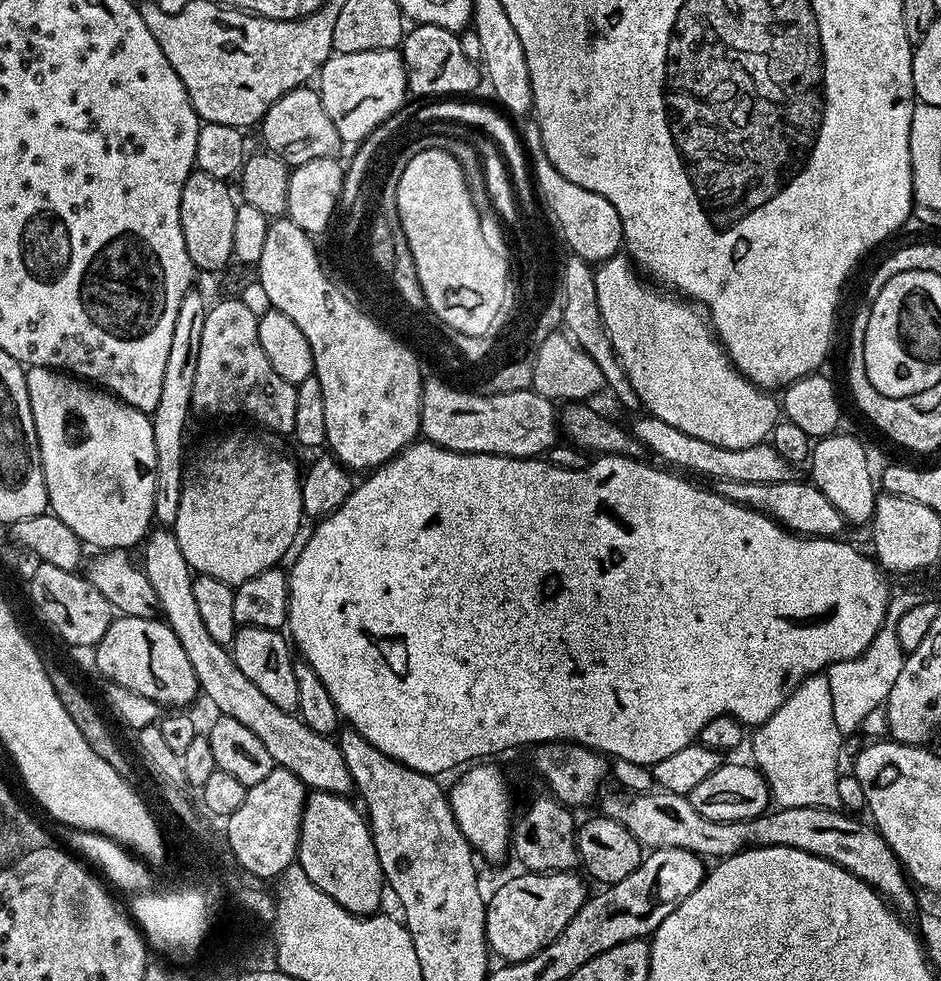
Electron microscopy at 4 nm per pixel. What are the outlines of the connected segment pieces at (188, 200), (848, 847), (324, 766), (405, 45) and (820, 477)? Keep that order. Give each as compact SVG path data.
M193 170L182 186L180 221L182 234L186 238L186 250L197 269L219 273L229 267L233 259L234 214L237 201L228 193L229 185L223 180L210 178L210 174Z
M651 790L622 795L624 796L605 798L603 815L626 826L626 830L630 830L630 834L634 834L634 838L645 849L681 848L709 861L712 859L712 862L737 856L745 848L787 846L806 850L815 856L832 860L850 874L862 878L871 888L875 888L897 913L917 911L918 896L905 868L900 865L900 859L893 854L890 846L871 823L863 824L862 821L856 820L860 818L855 815L845 814L835 808L777 807L752 820L715 820L706 818L706 814L698 814L688 797L682 794Z
M164 526L153 527L142 541L143 548L142 567L146 578L150 578L150 586L154 586L154 594L158 594L162 619L174 638L182 642L182 650L186 650L186 658L190 658L190 666L194 666L202 696L217 708L215 711L219 715L235 718L253 734L258 734L258 739L270 753L273 765L293 772L304 783L305 789L351 793L354 788L352 775L346 766L346 758L342 758L339 743L332 736L314 734L314 730L310 730L296 712L274 706L274 702L270 702L270 698L266 698L266 694L262 694L262 690L258 690L258 686L254 686L254 682L238 670L231 651L206 634L202 614L198 614L198 602L194 602L194 573L182 554L182 546L178 546L175 531Z
M433 24L409 27L402 41L402 55L406 66L409 93L424 98L460 98L482 84L482 72L477 61L462 54L460 37L455 32Z
M837 430L831 436L819 437L813 444L816 445L813 448L811 445L810 448L811 483L828 494L830 502L834 502L834 506L844 515L849 525L867 525L876 509L878 484L874 479L874 472L872 476L868 469L868 452L864 449L863 442L856 436L847 436L844 430Z

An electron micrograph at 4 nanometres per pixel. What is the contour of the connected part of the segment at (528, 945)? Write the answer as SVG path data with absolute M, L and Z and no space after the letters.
M572 870L563 872L529 872L525 871L524 876L512 876L505 884L496 888L493 896L489 895L486 900L486 934L488 935L488 946L493 953L496 952L504 962L514 960L525 960L530 958L538 950L542 950L550 941L557 936L578 914L585 900L589 899L590 891L584 885L583 875L575 876L577 873Z

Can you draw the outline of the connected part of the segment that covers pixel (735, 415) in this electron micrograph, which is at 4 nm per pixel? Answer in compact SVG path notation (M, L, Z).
M624 254L610 257L595 269L595 273L598 310L604 329L608 331L610 342L647 415L662 418L662 422L690 434L690 438L702 438L702 442L726 446L726 450L742 450L746 446L762 444L773 435L782 416L777 397L775 400L772 397L775 395L751 384L732 365L732 359L712 331L711 323L695 303L669 294L641 278L631 259Z

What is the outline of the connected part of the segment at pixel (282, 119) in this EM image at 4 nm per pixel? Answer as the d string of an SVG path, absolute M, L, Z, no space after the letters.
M312 86L295 88L278 98L278 102L266 110L258 131L264 139L263 147L289 166L314 162L314 158L336 156L342 148L338 130L334 130L334 122L330 122L330 114L326 114L326 106L322 106L319 91Z

